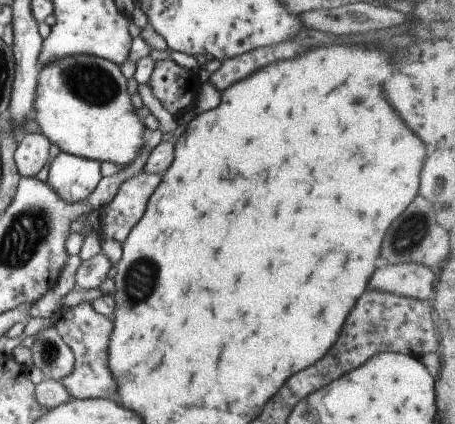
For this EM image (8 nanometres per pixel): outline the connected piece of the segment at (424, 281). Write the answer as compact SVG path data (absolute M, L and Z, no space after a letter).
M381 262L381 270L377 270L377 272L371 276L371 280L369 280L369 288L367 288L367 290L381 291L383 293L391 293L431 302L435 296L437 277L438 273L417 263L395 262L389 265L385 262Z

